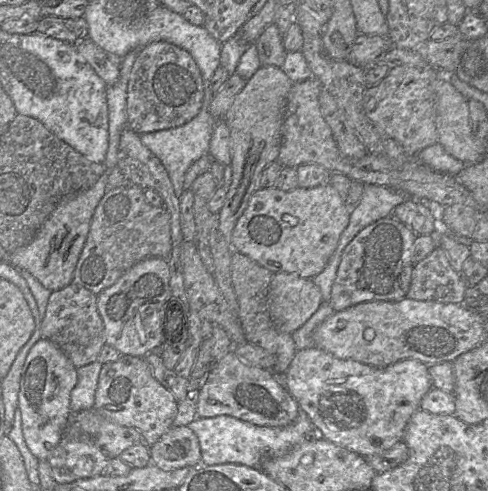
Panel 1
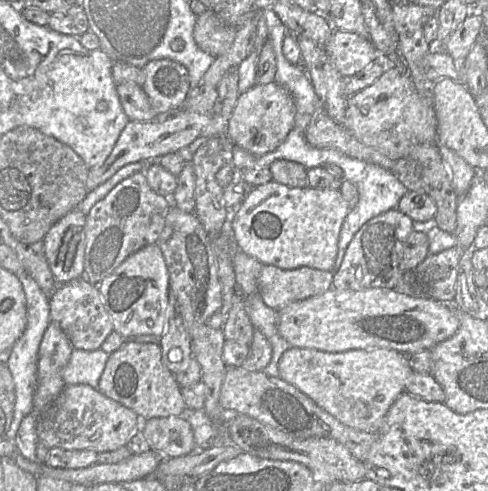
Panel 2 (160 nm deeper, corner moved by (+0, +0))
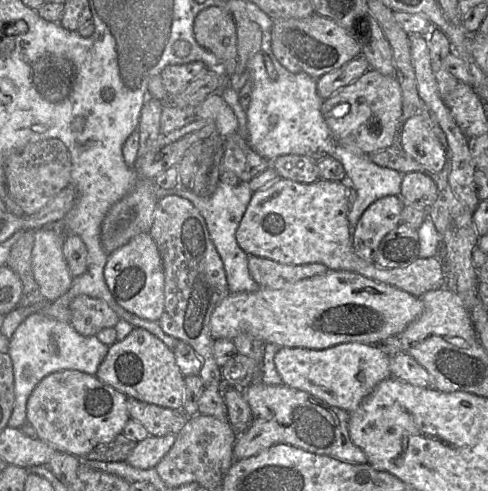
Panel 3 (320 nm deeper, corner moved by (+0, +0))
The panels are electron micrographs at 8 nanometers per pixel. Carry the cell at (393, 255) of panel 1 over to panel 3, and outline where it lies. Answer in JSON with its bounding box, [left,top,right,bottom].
[352,196,404,262]

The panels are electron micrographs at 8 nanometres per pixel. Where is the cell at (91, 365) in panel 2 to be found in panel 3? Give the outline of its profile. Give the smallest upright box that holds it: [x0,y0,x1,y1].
[8,313,109,428]

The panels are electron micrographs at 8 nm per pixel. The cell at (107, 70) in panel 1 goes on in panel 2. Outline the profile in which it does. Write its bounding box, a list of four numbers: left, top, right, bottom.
[116,82,157,121]

